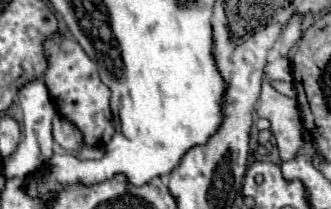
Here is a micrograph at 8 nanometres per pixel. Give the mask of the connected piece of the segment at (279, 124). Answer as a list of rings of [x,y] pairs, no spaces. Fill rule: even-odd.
[[[263,84],[257,104],[257,116],[271,122],[281,160],[293,160],[303,146],[301,114],[297,108],[297,100],[279,94],[271,84]]]

